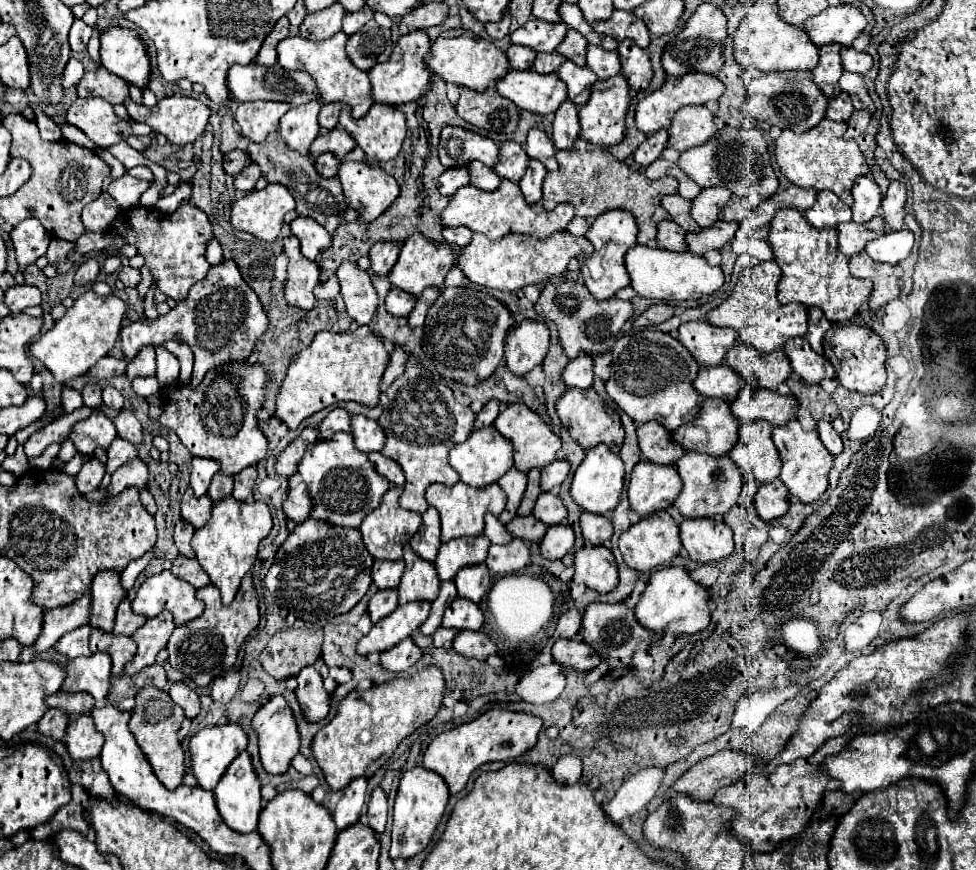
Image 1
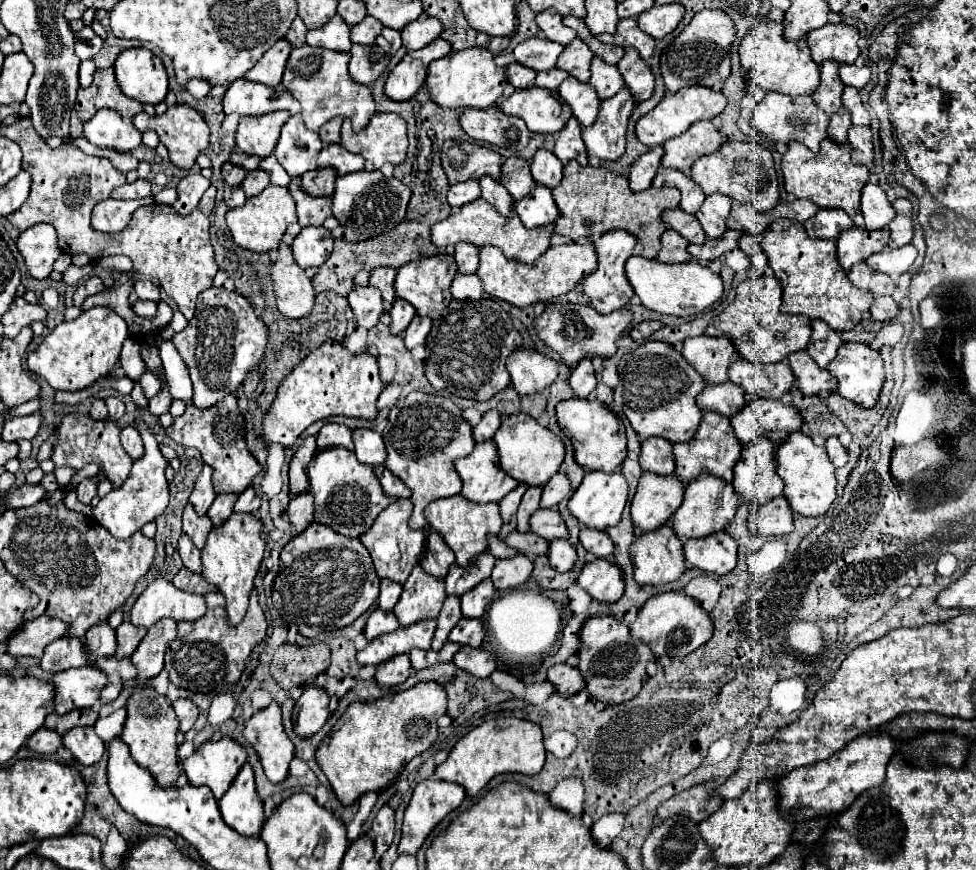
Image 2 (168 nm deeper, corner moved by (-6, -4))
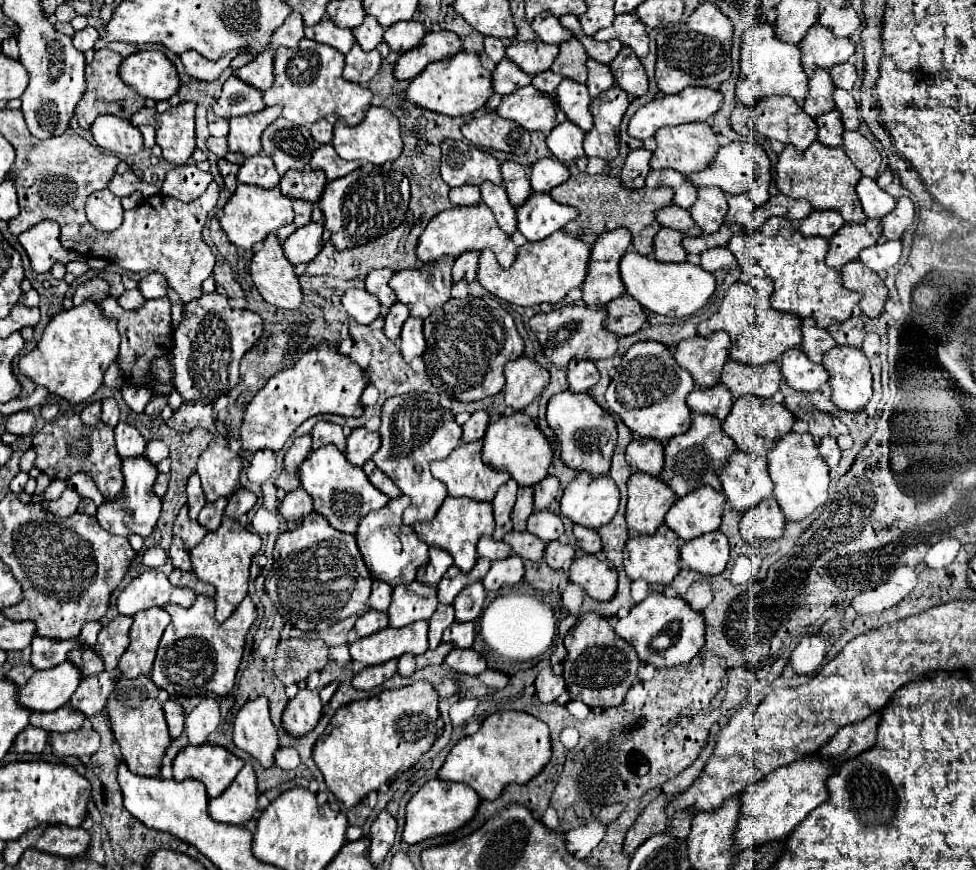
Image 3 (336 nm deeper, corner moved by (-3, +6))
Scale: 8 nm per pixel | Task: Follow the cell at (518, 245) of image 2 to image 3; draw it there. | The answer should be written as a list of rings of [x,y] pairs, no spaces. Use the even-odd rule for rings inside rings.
[[[483,201],[479,205],[471,205],[471,207],[451,207],[449,211],[441,211],[439,215],[435,215],[429,225],[425,227],[423,235],[419,237],[417,243],[417,257],[421,263],[427,261],[435,261],[443,255],[455,259],[457,255],[465,253],[465,251],[483,251],[483,249],[491,249],[501,267],[511,267],[511,263],[517,257],[517,247],[513,243],[511,237],[507,237],[507,233],[503,233],[495,221],[495,215],[491,213],[491,209],[487,209],[487,205],[483,205]]]

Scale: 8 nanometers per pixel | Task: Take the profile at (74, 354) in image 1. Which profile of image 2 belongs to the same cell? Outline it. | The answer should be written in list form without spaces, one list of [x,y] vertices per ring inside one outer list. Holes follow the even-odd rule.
[[[94,307],[94,309],[82,311],[82,315],[74,321],[60,323],[28,355],[26,363],[28,363],[28,369],[40,379],[44,379],[52,389],[84,391],[114,369],[120,357],[124,339],[128,339],[126,321],[114,315],[114,311],[106,311],[106,307]]]

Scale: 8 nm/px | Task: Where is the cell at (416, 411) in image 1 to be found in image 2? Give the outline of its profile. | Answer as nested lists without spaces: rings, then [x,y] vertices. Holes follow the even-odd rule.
[[[414,391],[390,409],[386,429],[382,431],[382,439],[388,451],[384,467],[392,471],[412,491],[414,511],[408,521],[408,527],[424,531],[426,505],[436,499],[458,495],[462,489],[460,479],[454,473],[452,459],[466,457],[472,453],[472,427],[464,421],[462,411],[450,399]]]

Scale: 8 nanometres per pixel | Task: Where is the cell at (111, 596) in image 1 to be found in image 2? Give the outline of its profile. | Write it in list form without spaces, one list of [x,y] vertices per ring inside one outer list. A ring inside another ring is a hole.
[[[102,623],[102,627],[92,627],[84,635],[84,651],[88,655],[88,661],[94,665],[100,657],[112,657],[116,651],[116,639],[114,629],[108,623]]]

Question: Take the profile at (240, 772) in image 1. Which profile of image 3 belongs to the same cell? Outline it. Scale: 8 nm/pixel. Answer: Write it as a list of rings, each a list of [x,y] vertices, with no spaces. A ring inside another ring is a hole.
[[[245,763],[225,793],[209,801],[209,815],[221,823],[245,825],[257,809],[257,797],[255,771],[249,763]]]

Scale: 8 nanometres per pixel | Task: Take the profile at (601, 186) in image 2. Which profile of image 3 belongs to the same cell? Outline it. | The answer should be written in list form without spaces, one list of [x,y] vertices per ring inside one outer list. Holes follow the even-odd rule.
[[[573,161],[567,167],[569,167],[569,173],[571,173],[569,179],[549,193],[557,203],[579,209],[579,217],[575,221],[569,221],[563,227],[563,231],[573,233],[573,235],[585,235],[585,233],[599,235],[599,233],[609,231],[609,229],[627,227],[633,233],[635,251],[641,253],[641,255],[651,255],[653,253],[653,237],[661,229],[659,221],[655,219],[655,211],[673,203],[671,189],[647,189],[647,187],[641,187],[641,189],[633,191],[633,189],[623,187],[619,177],[583,173],[583,171],[579,171],[575,167]]]

